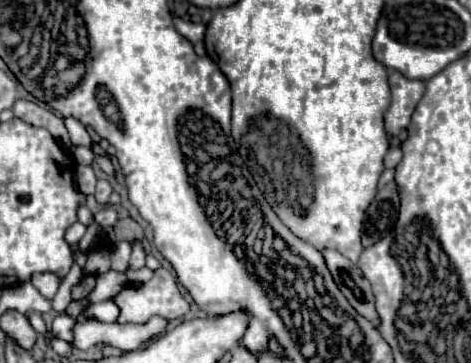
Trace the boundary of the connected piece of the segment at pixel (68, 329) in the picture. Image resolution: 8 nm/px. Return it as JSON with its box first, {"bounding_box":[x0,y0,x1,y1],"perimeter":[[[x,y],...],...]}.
{"bounding_box":[52,315,76,341],"perimeter":[[[58,315],[52,323],[52,333],[64,341],[72,341],[72,325],[76,319],[72,319],[70,315]]]}

